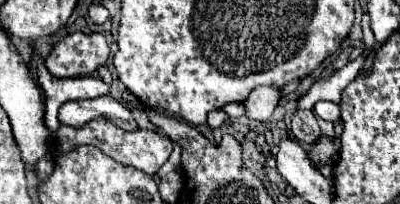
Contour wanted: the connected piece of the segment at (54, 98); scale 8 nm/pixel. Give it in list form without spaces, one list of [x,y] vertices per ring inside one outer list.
[[[33,54],[35,66],[37,66],[37,76],[39,84],[45,92],[45,104],[47,104],[47,114],[45,114],[45,124],[51,130],[59,128],[57,120],[57,110],[61,104],[69,100],[83,100],[83,98],[99,98],[105,96],[111,86],[105,84],[101,78],[73,78],[73,80],[59,80],[49,74],[49,70],[43,64],[43,58]]]

